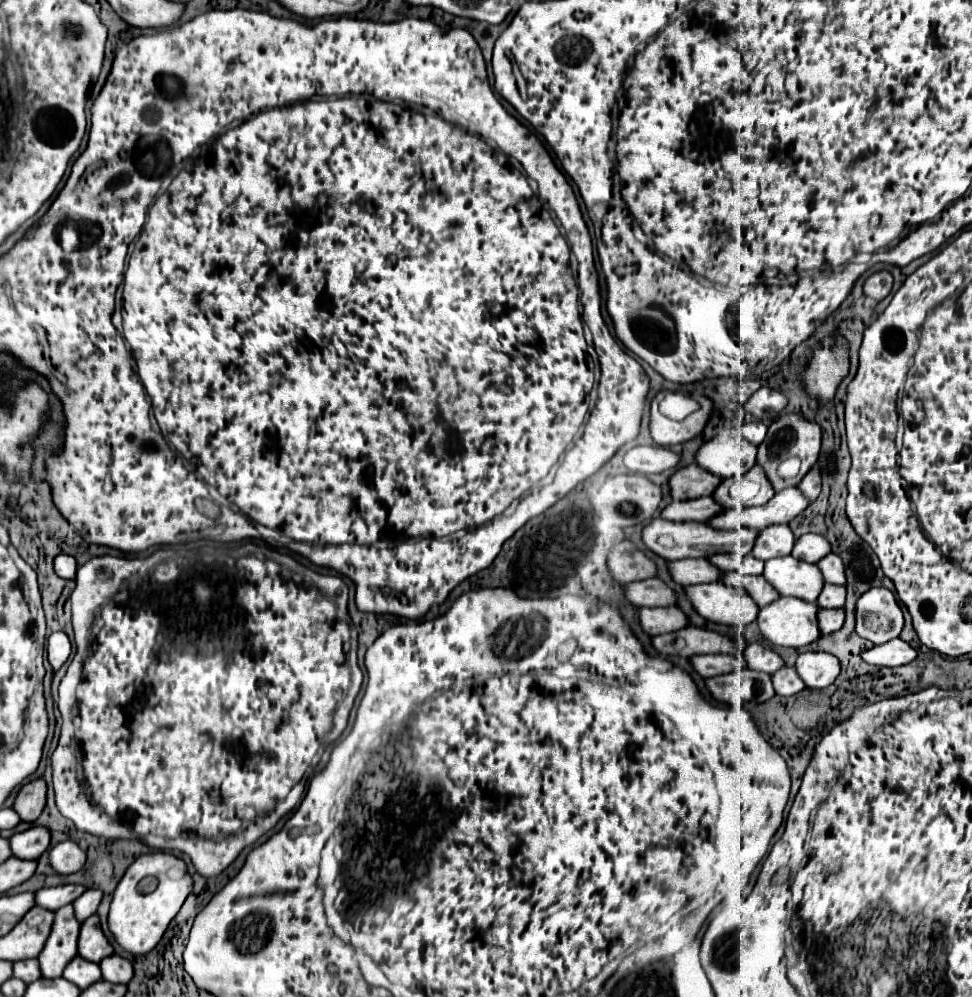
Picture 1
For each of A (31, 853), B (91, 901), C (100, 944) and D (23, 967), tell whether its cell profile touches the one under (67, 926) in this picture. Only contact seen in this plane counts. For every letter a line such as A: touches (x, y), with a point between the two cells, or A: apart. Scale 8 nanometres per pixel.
A: apart
B: touches (75, 914)
C: touches (78, 938)
D: touches (39, 967)

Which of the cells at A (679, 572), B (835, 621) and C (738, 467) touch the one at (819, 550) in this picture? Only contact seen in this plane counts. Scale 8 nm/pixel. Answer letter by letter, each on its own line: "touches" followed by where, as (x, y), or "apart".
A: apart
B: apart
C: apart

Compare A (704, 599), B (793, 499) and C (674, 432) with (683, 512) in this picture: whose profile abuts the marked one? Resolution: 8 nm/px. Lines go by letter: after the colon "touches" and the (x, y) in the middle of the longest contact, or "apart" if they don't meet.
A: apart
B: touches (713, 516)
C: apart

